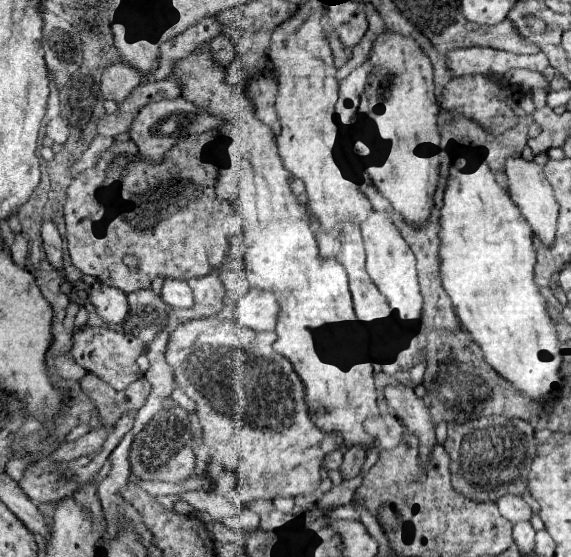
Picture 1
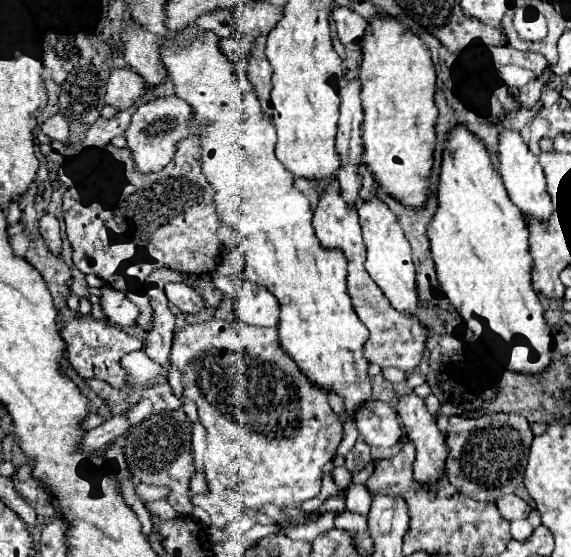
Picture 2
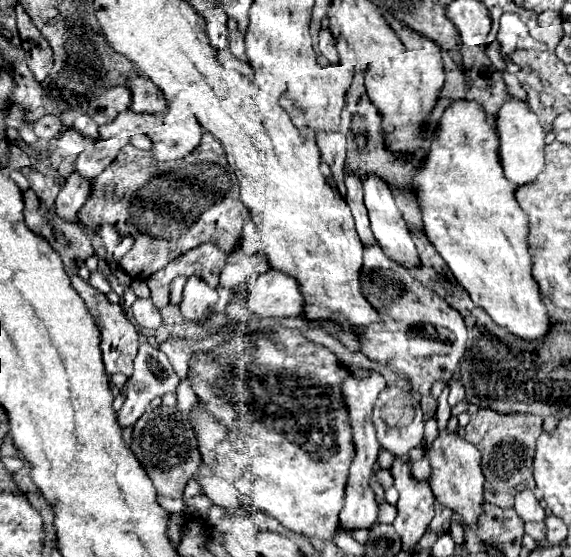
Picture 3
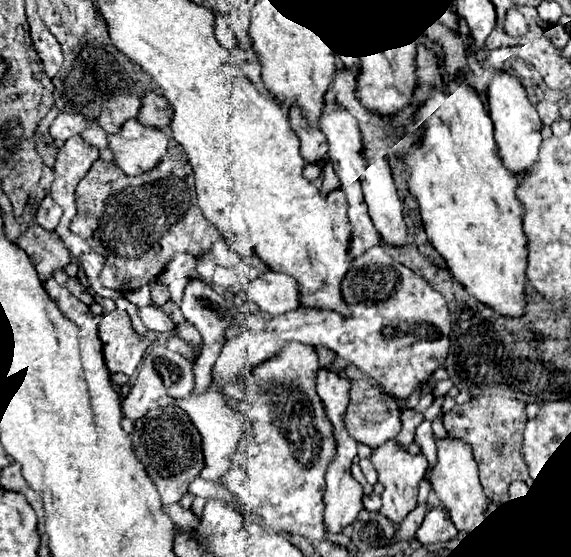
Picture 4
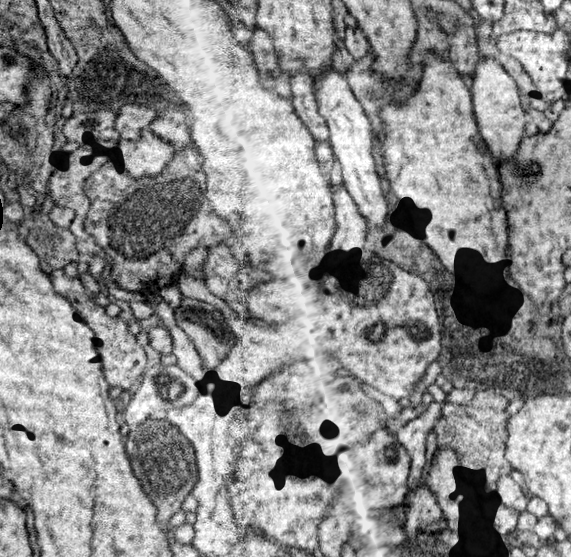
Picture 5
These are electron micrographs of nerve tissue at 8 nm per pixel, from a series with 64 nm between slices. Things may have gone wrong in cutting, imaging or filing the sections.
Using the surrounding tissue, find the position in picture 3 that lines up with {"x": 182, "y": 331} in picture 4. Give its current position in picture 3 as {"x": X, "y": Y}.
{"x": 174, "y": 332}

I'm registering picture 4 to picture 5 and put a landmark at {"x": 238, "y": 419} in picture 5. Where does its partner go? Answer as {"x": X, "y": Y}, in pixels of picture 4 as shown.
{"x": 244, "y": 406}

